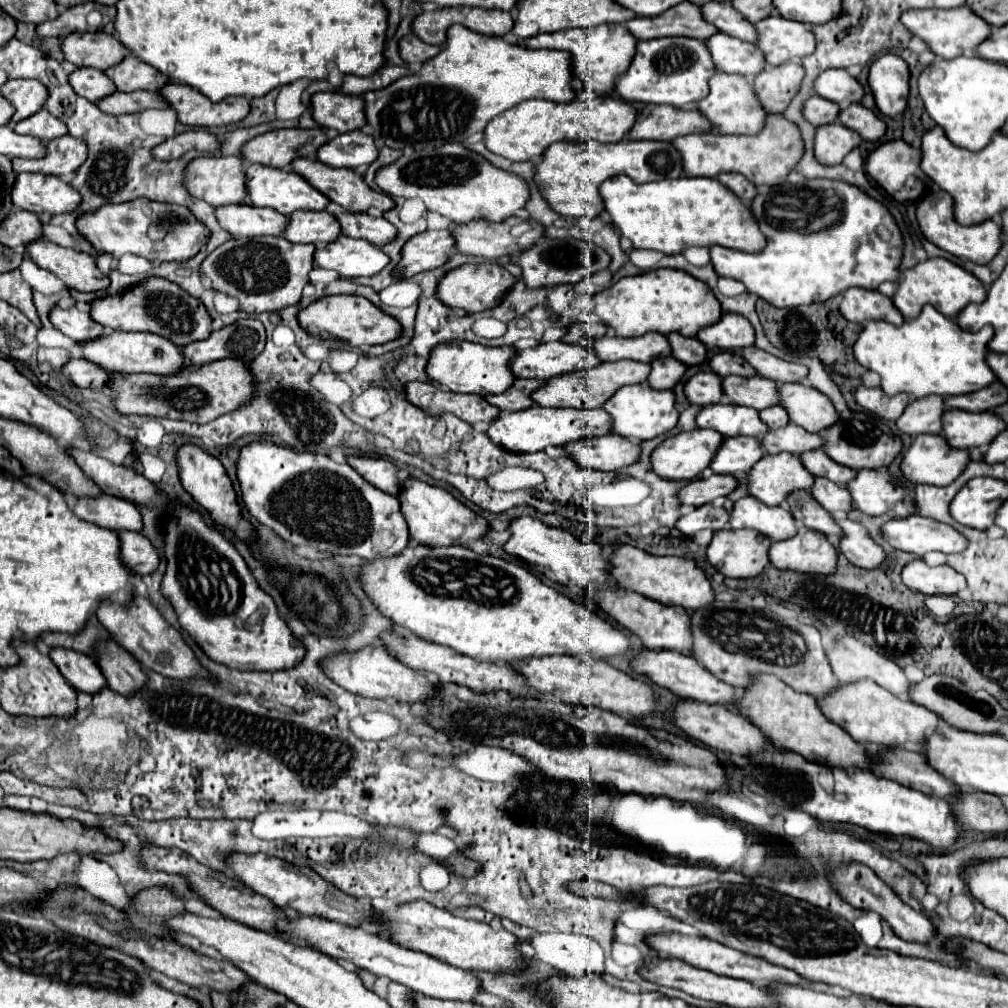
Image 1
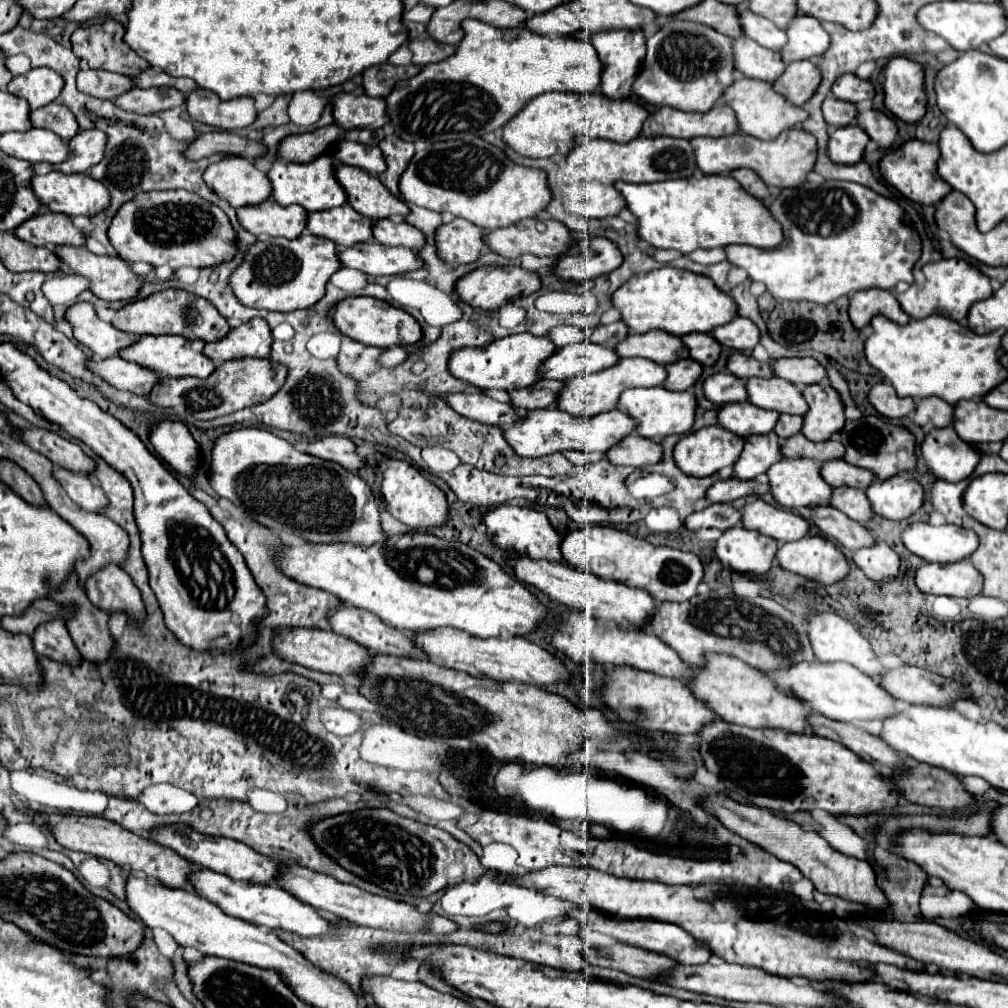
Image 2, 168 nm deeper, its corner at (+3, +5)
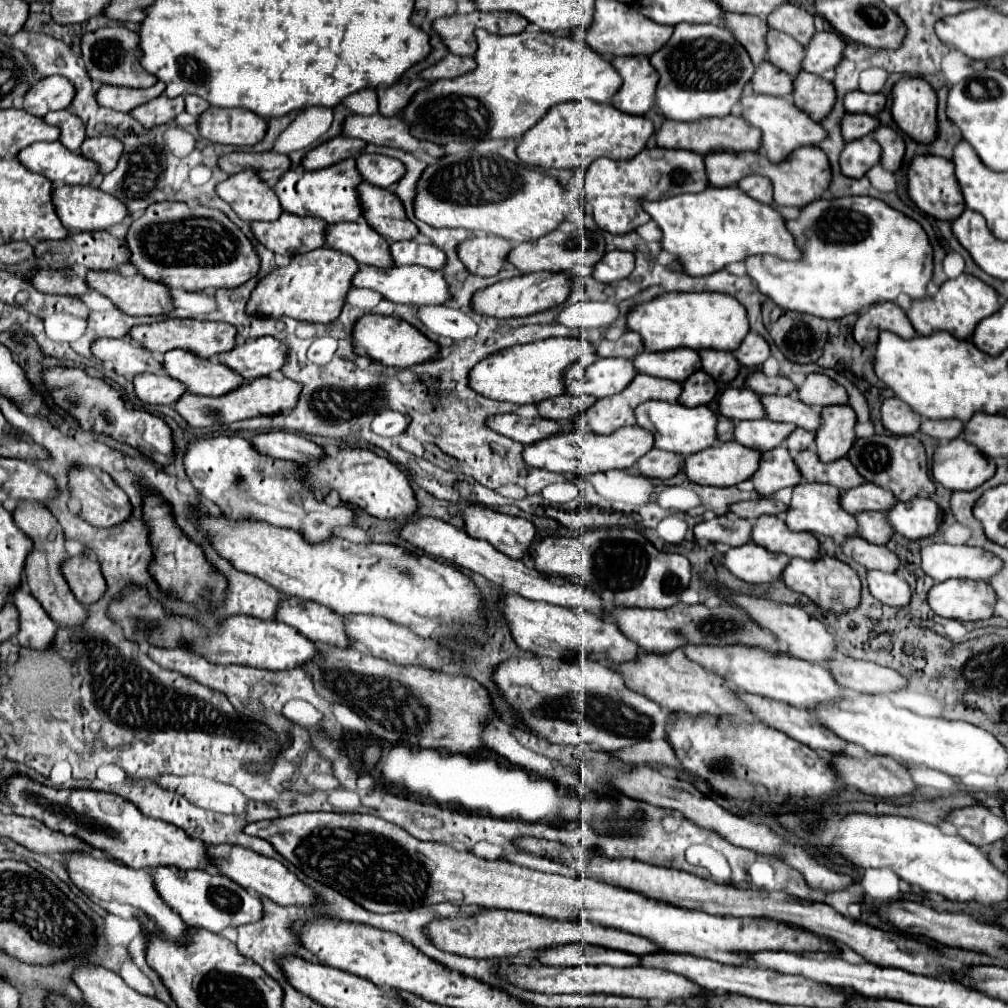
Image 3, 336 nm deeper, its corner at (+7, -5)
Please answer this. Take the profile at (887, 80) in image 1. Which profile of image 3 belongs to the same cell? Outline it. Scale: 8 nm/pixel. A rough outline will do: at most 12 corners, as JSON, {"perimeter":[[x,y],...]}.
{"perimeter":[[921,77],[893,85],[891,115],[917,143],[937,131],[937,95]]}

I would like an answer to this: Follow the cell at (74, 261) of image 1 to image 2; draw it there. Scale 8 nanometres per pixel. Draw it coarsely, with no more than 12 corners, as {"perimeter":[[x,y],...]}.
{"perimeter":[[59,247],[59,259],[105,301],[131,301],[143,279],[121,257]]}

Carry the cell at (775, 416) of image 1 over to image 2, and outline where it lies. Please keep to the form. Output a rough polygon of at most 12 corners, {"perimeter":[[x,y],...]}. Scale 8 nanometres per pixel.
{"perimeter":[[781,415],[775,433],[781,439],[801,431],[803,417]]}

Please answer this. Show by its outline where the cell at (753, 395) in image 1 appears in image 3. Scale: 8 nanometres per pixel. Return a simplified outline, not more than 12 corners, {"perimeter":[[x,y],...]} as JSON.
{"perimeter":[[761,395],[767,419],[817,429],[817,409],[797,395]]}

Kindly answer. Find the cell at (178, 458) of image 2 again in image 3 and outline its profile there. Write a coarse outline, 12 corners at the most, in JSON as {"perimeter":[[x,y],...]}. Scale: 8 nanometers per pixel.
{"perimeter":[[55,367],[55,407],[81,429],[111,435],[161,467],[175,461],[169,425],[127,411],[83,369]]}

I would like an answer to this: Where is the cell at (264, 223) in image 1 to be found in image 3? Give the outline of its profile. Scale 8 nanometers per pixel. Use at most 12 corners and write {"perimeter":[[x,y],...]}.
{"perimeter":[[285,211],[251,223],[259,243],[291,257],[323,247],[321,219]]}

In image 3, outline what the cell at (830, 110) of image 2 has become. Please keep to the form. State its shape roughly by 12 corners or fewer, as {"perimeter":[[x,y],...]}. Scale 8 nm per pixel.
{"perimeter":[[845,113],[841,135],[845,141],[871,135],[879,121],[871,115]]}

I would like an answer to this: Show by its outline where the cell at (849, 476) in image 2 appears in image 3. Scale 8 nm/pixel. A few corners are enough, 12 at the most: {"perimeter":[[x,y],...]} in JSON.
{"perimeter":[[861,483],[839,497],[847,513],[885,511],[893,493]]}

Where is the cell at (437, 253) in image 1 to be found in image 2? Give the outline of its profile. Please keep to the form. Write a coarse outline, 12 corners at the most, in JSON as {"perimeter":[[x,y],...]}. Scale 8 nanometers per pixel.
{"perimeter":[[465,219],[437,229],[439,257],[451,267],[475,263],[485,229]]}

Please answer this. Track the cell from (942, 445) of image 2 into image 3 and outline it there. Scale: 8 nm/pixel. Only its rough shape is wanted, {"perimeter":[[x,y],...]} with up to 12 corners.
{"perimeter":[[957,437],[933,453],[933,477],[969,491],[995,461]]}

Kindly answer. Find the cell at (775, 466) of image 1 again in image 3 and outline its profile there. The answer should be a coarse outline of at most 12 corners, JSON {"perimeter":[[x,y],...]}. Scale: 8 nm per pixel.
{"perimeter":[[797,483],[785,511],[791,531],[843,539],[857,521],[839,489]]}

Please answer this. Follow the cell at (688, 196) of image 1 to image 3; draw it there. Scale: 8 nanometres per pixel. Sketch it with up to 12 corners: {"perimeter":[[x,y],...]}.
{"perimeter":[[737,187],[641,207],[687,275],[801,257],[785,219]]}

